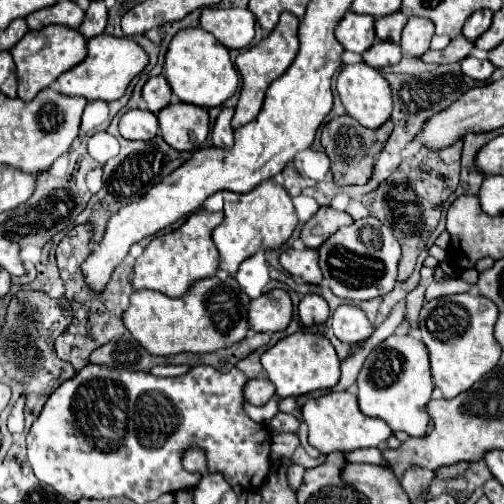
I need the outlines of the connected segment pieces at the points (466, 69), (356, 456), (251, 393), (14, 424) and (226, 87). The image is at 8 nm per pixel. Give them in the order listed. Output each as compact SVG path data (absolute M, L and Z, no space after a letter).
M468 56L462 60L462 72L474 80L488 80L494 72L494 66L488 60L478 60L474 56Z
M362 448L356 452L348 452L346 460L348 462L370 462L370 464L382 464L384 466L384 458L382 458L378 448Z
M266 378L248 380L244 386L244 400L254 406L264 406L274 396L274 384Z
M20 396L16 400L16 404L12 406L12 412L8 416L8 430L12 434L20 434L24 428L24 396Z
M186 28L172 38L164 60L164 76L178 100L202 108L224 104L238 88L238 72L228 56L228 48L202 28Z

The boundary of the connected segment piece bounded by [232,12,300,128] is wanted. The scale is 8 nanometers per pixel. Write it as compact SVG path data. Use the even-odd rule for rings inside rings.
M282 12L280 22L262 42L258 42L254 48L238 54L236 68L242 76L242 92L240 92L240 100L236 106L236 114L232 118L232 128L240 128L258 116L268 84L272 80L276 80L278 76L282 76L282 72L288 70L288 66L292 64L294 56L298 54L298 24L300 22L296 16L292 16L290 12Z

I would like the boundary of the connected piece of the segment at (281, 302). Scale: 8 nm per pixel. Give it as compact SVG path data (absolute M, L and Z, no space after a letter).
M272 290L248 306L248 324L254 332L282 332L292 318L292 300L284 290Z

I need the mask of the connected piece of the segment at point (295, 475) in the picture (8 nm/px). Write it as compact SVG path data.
M292 464L292 466L288 468L288 484L290 484L292 490L298 490L298 488L300 488L300 484L302 484L302 474L304 474L304 468L302 468L302 466Z

